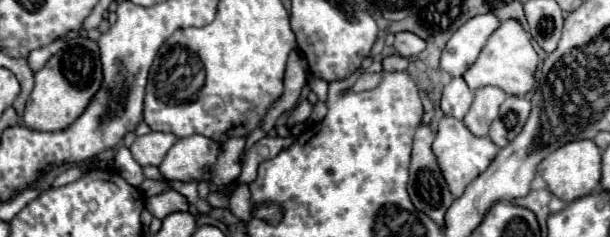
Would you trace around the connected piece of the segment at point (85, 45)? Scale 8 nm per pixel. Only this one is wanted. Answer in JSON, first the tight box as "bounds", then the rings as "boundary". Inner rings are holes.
{"bounds":[24,37,102,131],"boundary":[[[88,37],[66,41],[66,45],[54,53],[48,63],[34,75],[34,89],[30,101],[26,101],[24,123],[32,131],[62,131],[72,125],[88,107],[92,97],[102,85],[102,65],[98,43]]]}

